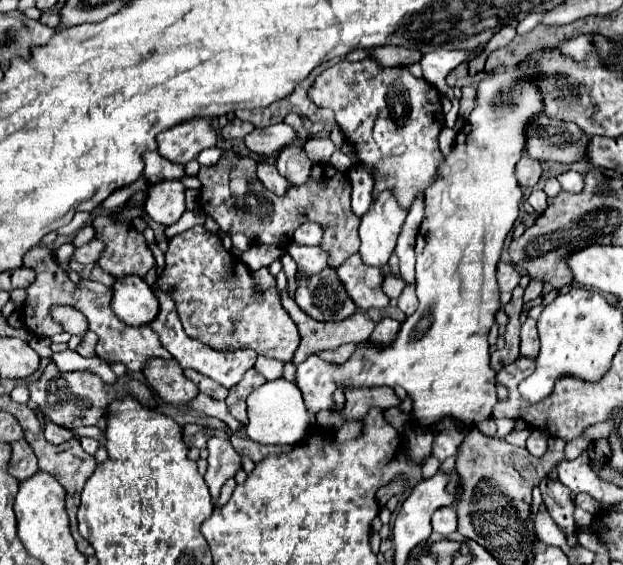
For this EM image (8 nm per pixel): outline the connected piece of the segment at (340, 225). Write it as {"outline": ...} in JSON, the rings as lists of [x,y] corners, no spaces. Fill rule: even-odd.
{"outline":[[[237,155],[227,157],[227,163],[225,163],[225,157],[223,157],[217,165],[201,167],[197,177],[203,183],[203,187],[201,187],[201,209],[215,219],[215,223],[219,225],[219,229],[223,233],[245,233],[251,241],[257,241],[257,243],[263,243],[263,245],[281,245],[281,247],[285,247],[285,245],[291,243],[293,231],[299,225],[303,225],[307,221],[317,221],[323,228],[323,239],[320,247],[329,255],[327,263],[331,267],[339,267],[349,255],[359,251],[359,237],[357,237],[359,217],[353,215],[353,211],[351,211],[351,185],[349,185],[347,171],[335,169],[327,163],[315,165],[311,169],[311,177],[323,177],[323,183],[317,183],[315,179],[309,179],[303,185],[291,185],[287,189],[287,195],[283,195],[283,197],[277,197],[271,191],[267,191],[265,185],[255,175],[255,165],[249,167],[249,161],[245,161],[243,157],[237,157]],[[233,179],[243,179],[245,181],[243,187],[233,189],[231,187]]]}

